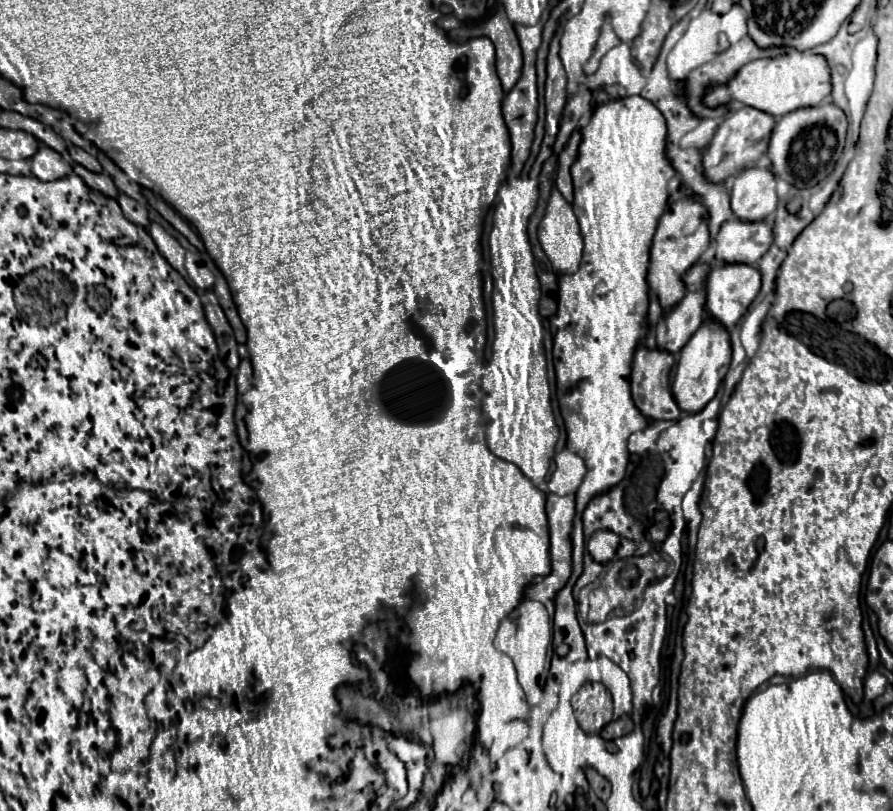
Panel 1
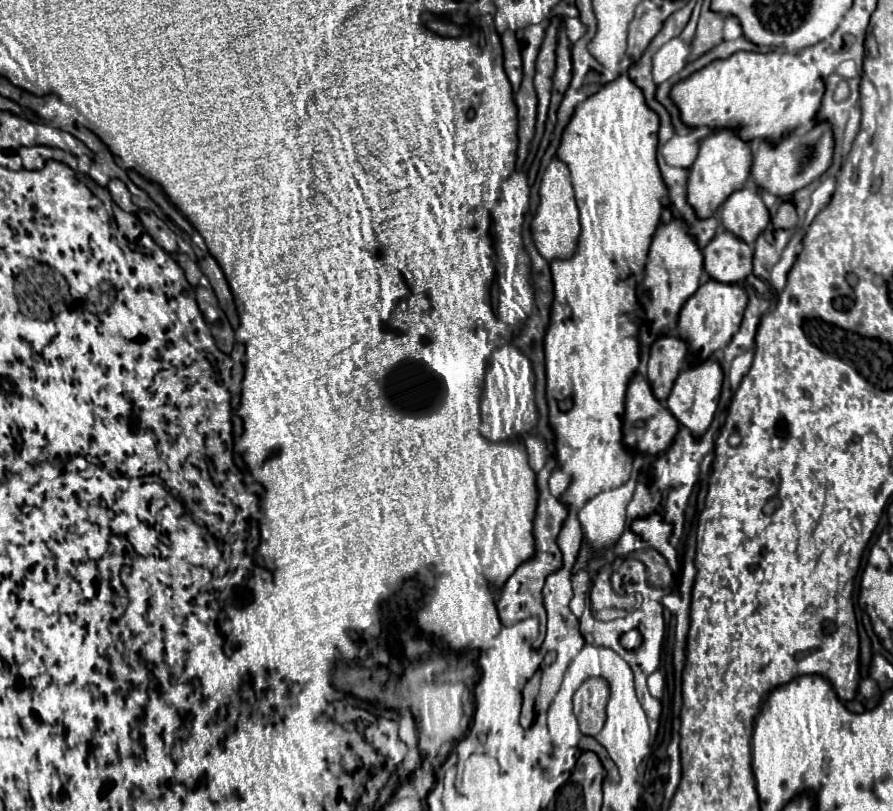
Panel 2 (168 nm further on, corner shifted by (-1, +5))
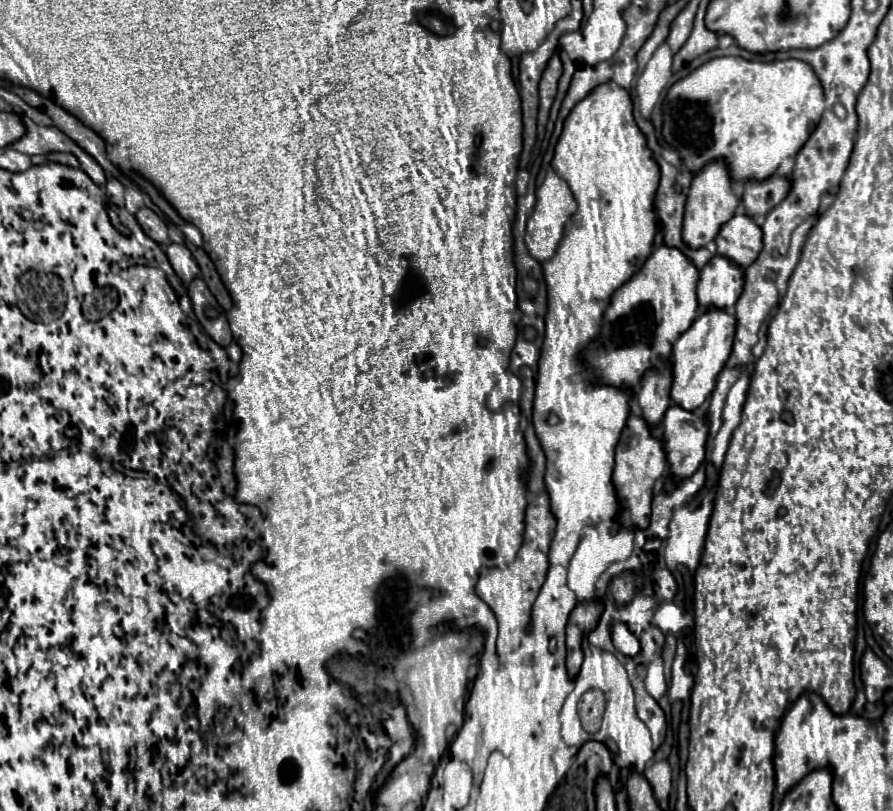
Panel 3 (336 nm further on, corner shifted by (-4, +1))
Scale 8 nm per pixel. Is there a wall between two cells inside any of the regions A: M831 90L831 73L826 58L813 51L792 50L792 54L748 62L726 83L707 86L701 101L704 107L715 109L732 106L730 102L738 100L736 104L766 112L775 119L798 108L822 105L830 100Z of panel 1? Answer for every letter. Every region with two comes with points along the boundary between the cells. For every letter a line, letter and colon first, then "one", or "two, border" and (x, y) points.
A: one

